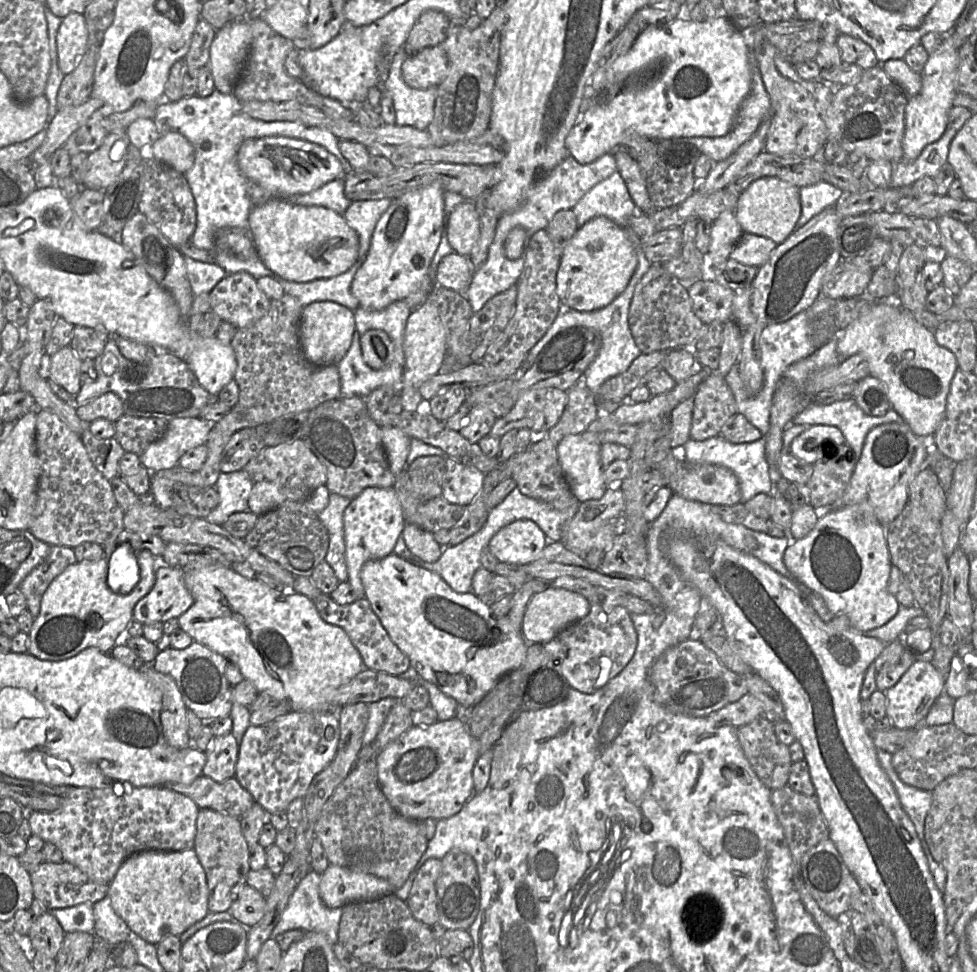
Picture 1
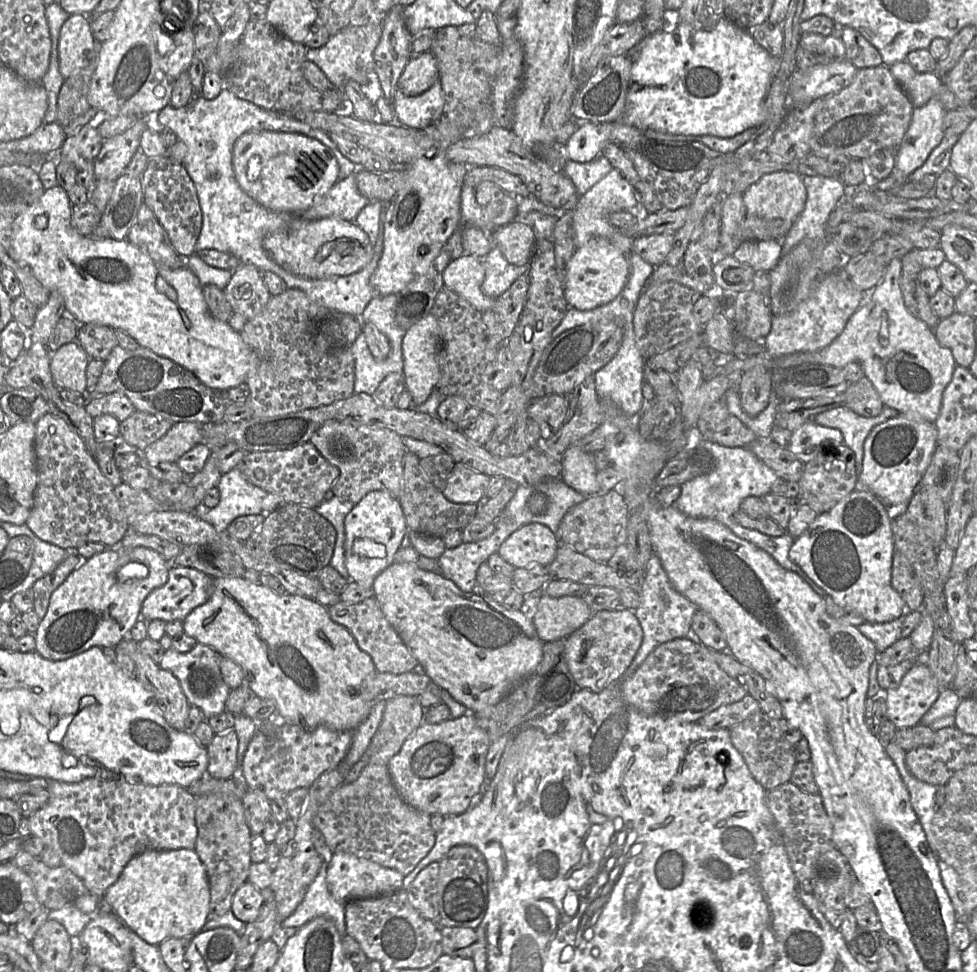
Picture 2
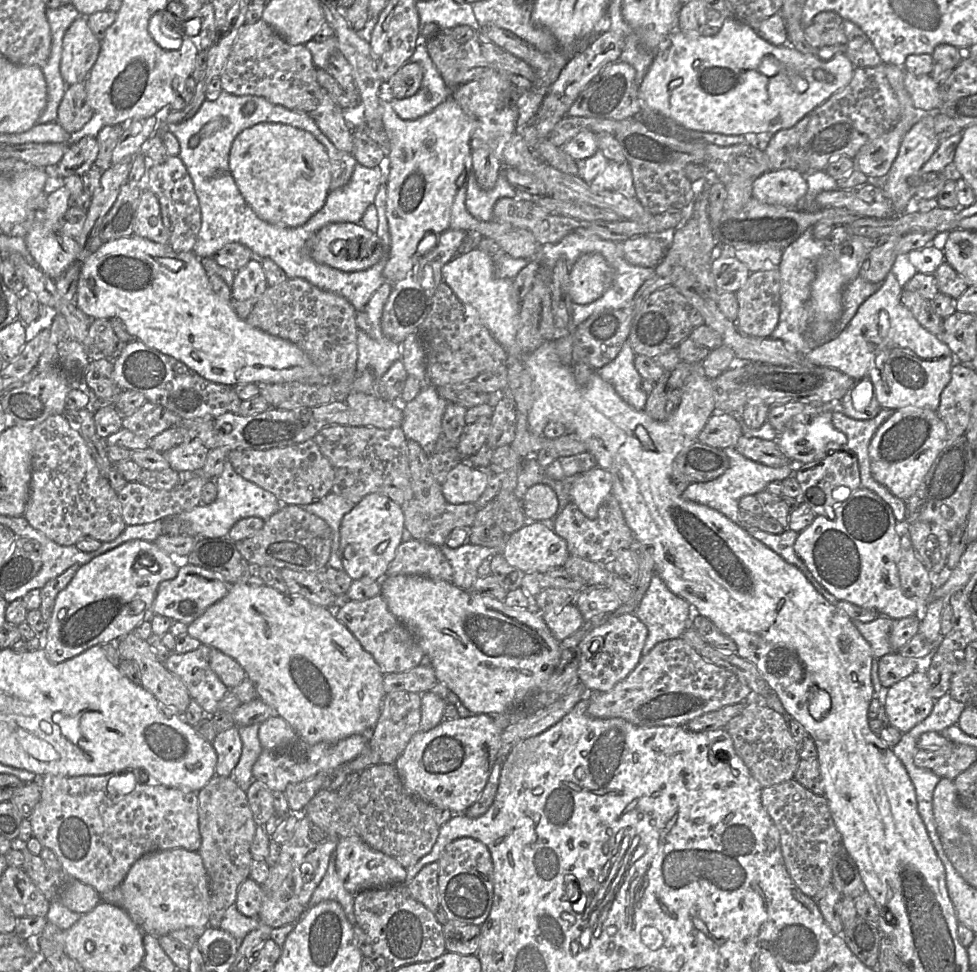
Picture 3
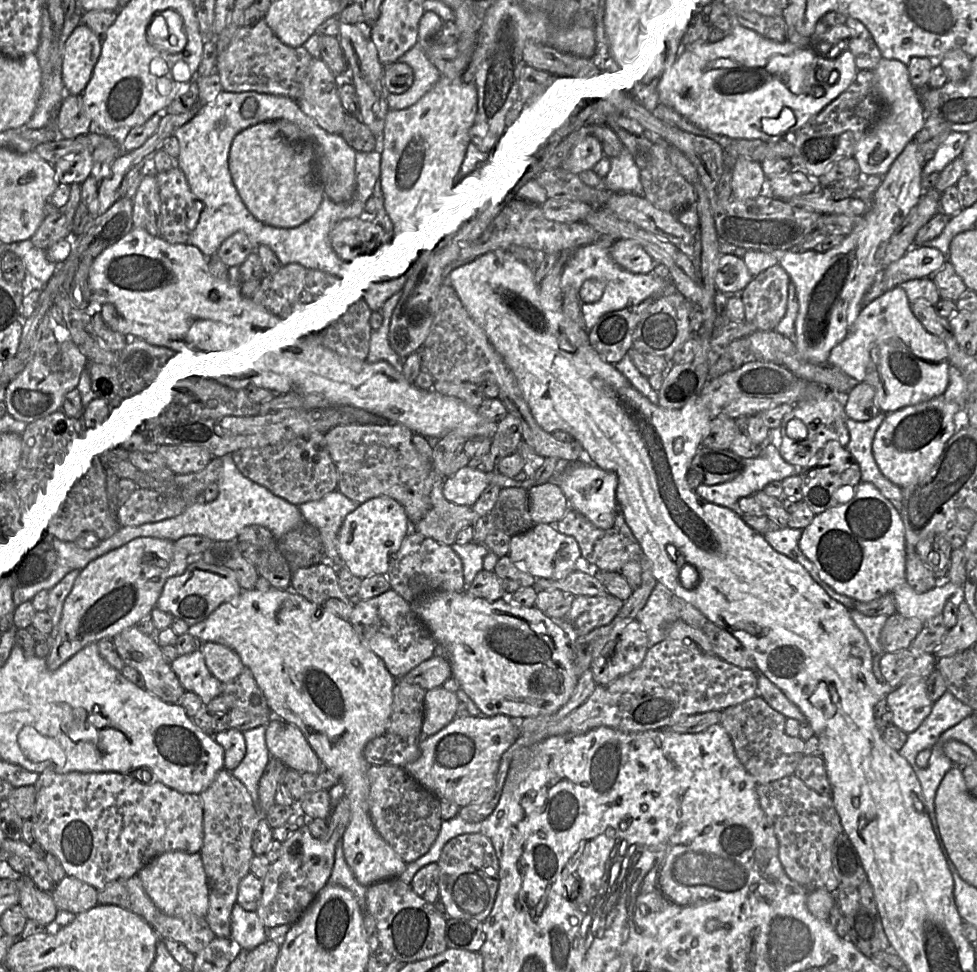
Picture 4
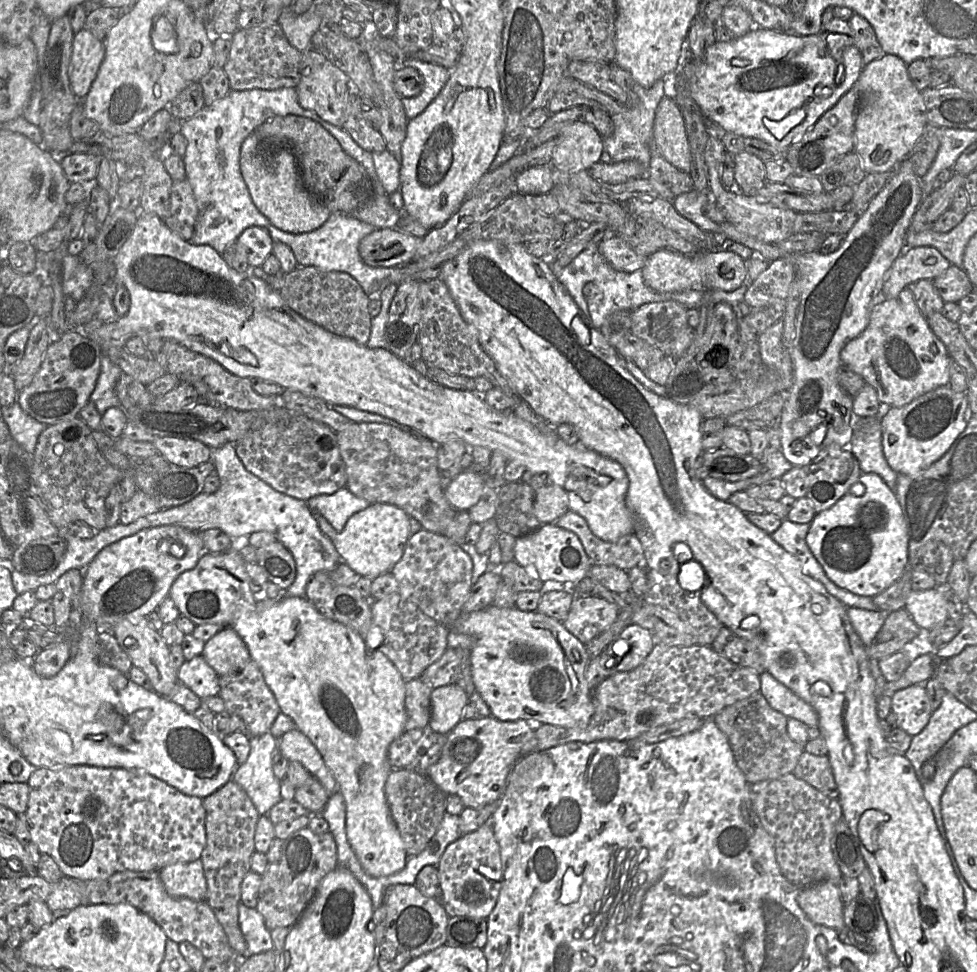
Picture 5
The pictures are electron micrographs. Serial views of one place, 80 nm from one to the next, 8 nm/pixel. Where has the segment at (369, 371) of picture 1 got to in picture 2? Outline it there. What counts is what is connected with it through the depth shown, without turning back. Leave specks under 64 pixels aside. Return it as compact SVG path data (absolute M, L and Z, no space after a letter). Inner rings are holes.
M363 332L356 337L350 351L354 357L354 393L373 394L380 382L392 372L403 373L402 348L397 346L386 332L391 345L391 352L385 360L377 360L371 354Z

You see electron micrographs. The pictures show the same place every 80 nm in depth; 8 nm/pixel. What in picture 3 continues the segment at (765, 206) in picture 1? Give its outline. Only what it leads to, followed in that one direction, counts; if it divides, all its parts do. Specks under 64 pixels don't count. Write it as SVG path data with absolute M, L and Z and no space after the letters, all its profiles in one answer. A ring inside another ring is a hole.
M770 170L754 180L752 198L764 203L796 208L807 190L805 176L797 170Z

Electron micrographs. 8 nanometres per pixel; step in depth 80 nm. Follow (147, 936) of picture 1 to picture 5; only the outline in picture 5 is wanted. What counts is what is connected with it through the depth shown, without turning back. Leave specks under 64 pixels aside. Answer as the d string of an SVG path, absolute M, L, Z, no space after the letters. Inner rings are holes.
M202 860L177 862L159 870L167 893L173 897L206 900L207 883Z

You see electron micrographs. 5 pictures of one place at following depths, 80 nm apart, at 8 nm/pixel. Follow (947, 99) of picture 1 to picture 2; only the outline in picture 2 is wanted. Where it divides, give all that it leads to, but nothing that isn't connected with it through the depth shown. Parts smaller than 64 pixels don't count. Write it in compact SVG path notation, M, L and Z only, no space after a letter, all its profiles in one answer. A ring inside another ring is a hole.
M937 97L925 105L914 107L911 122L896 151L893 175L903 185L907 177L922 166L944 137L943 118L946 113Z

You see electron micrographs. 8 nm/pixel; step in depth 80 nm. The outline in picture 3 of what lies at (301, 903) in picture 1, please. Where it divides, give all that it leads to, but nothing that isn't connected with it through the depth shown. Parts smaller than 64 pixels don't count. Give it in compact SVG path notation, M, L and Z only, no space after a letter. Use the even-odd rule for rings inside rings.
M334 852L330 857L325 875L311 896L306 911L325 900L338 902L343 908L350 924L353 927L357 926L353 910L354 895L344 888L343 883L337 874Z

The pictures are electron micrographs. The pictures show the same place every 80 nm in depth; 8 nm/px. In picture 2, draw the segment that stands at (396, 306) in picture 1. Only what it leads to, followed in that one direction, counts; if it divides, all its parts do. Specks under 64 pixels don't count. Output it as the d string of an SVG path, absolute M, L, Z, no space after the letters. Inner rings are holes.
M375 294L362 312L362 314L356 317L360 317L363 323L373 324L383 334L387 332L394 340L397 352L397 346L400 346L400 348L402 348L402 341L406 330L404 330L396 321L396 305L397 294Z

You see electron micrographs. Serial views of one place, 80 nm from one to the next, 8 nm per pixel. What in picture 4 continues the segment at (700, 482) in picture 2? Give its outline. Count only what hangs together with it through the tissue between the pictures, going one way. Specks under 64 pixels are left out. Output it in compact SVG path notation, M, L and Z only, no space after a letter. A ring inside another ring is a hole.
M766 442L762 445L762 450L757 457L744 459L744 470L736 478L716 485L706 485L702 483L695 489L695 492L701 499L709 503L729 508L730 510L743 515L738 506L740 498L752 496L756 492L762 491L770 482L782 482L785 478L794 476L798 473L798 468L784 460L775 444Z

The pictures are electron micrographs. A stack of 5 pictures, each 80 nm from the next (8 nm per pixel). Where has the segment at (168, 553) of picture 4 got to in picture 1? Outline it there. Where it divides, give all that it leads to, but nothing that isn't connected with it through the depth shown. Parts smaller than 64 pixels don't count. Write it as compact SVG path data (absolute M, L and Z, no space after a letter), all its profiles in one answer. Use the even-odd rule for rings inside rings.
M148 550L137 553L139 580L127 592L113 592L107 585L108 560L81 561L68 566L48 586L41 599L38 616L28 633L27 653L41 660L60 661L71 658L82 650L96 647L108 653L126 634L133 621L137 602L155 584L155 573L160 566L168 566L162 556L155 557Z

